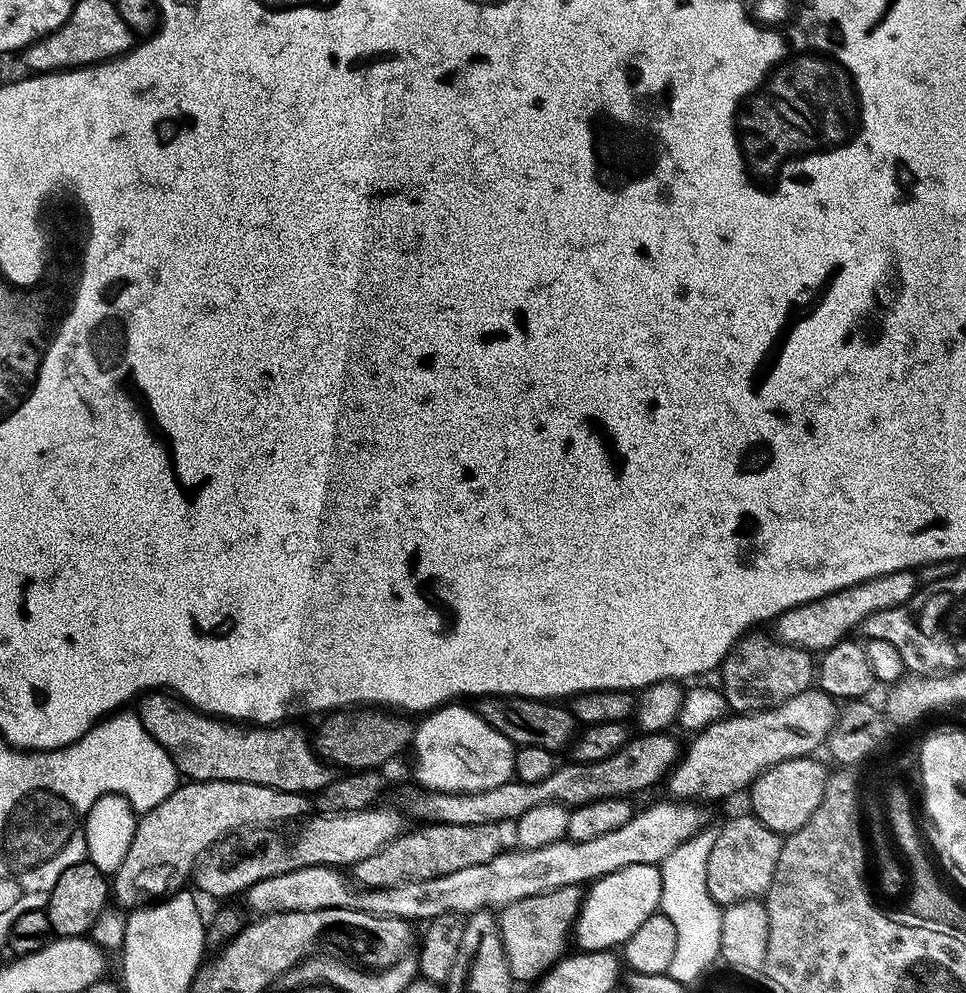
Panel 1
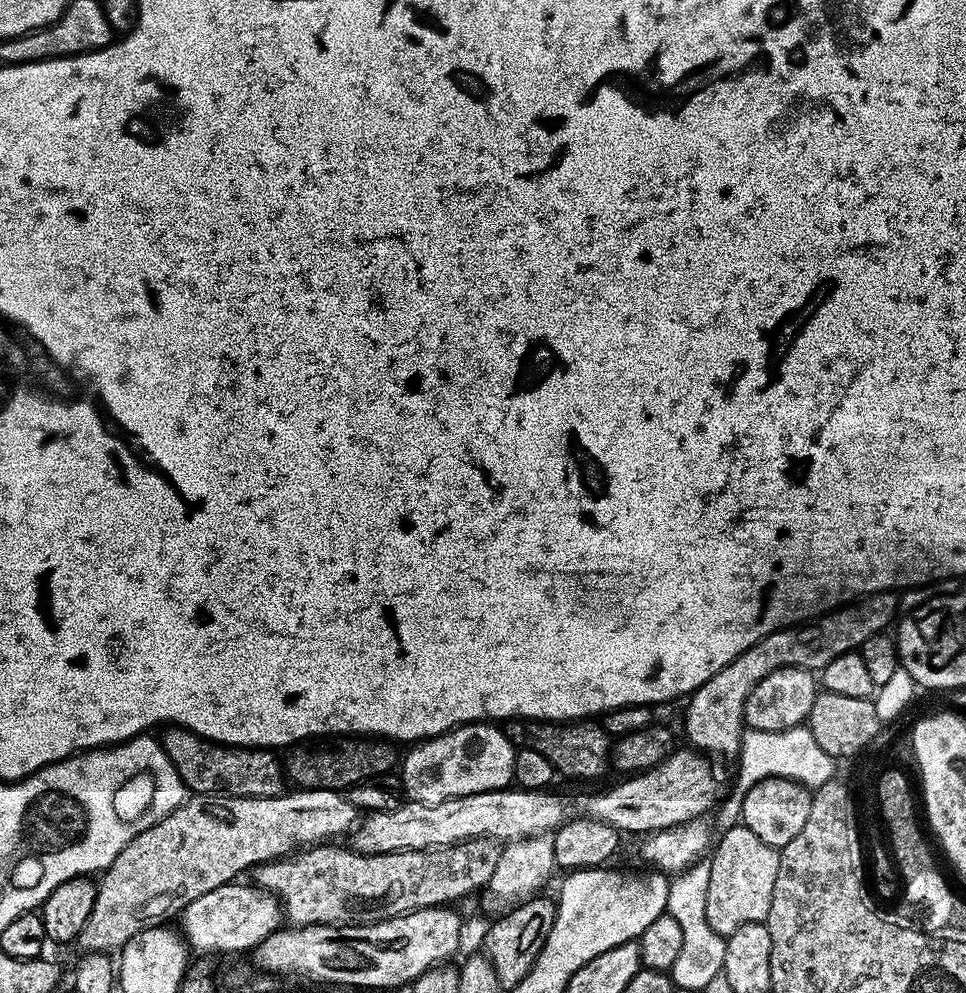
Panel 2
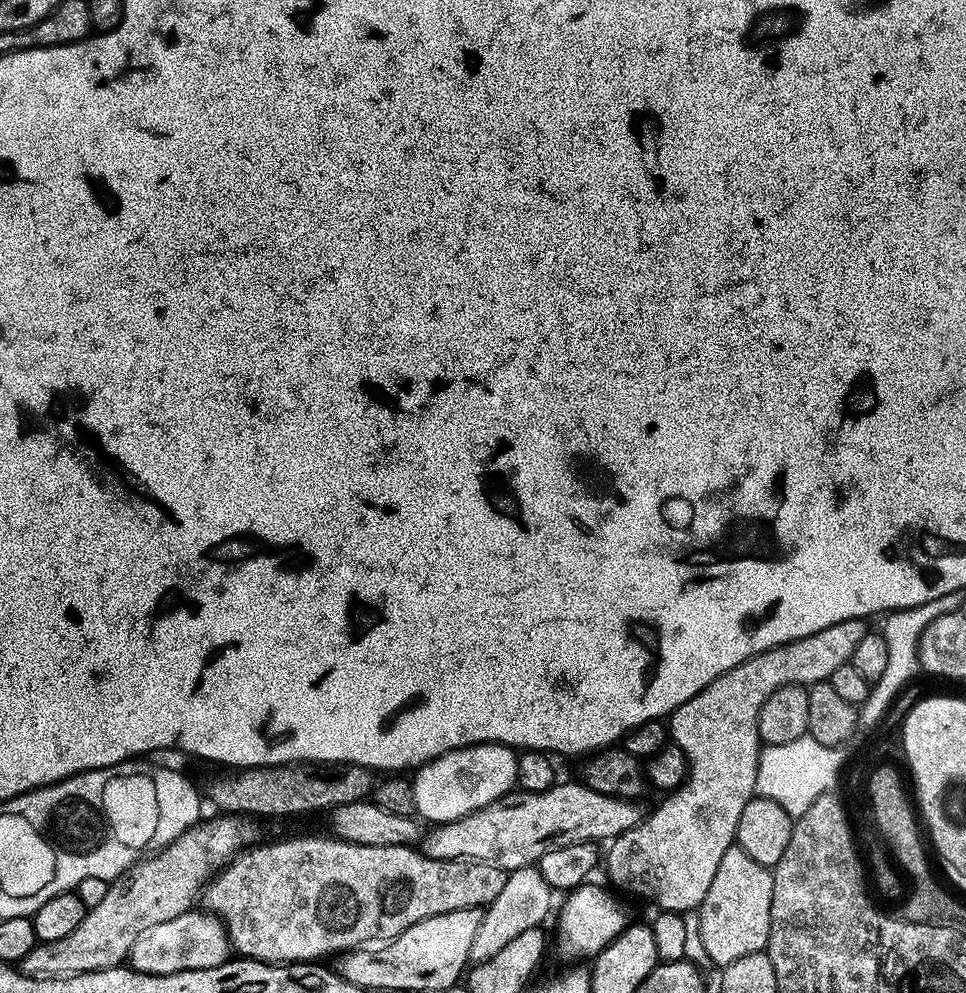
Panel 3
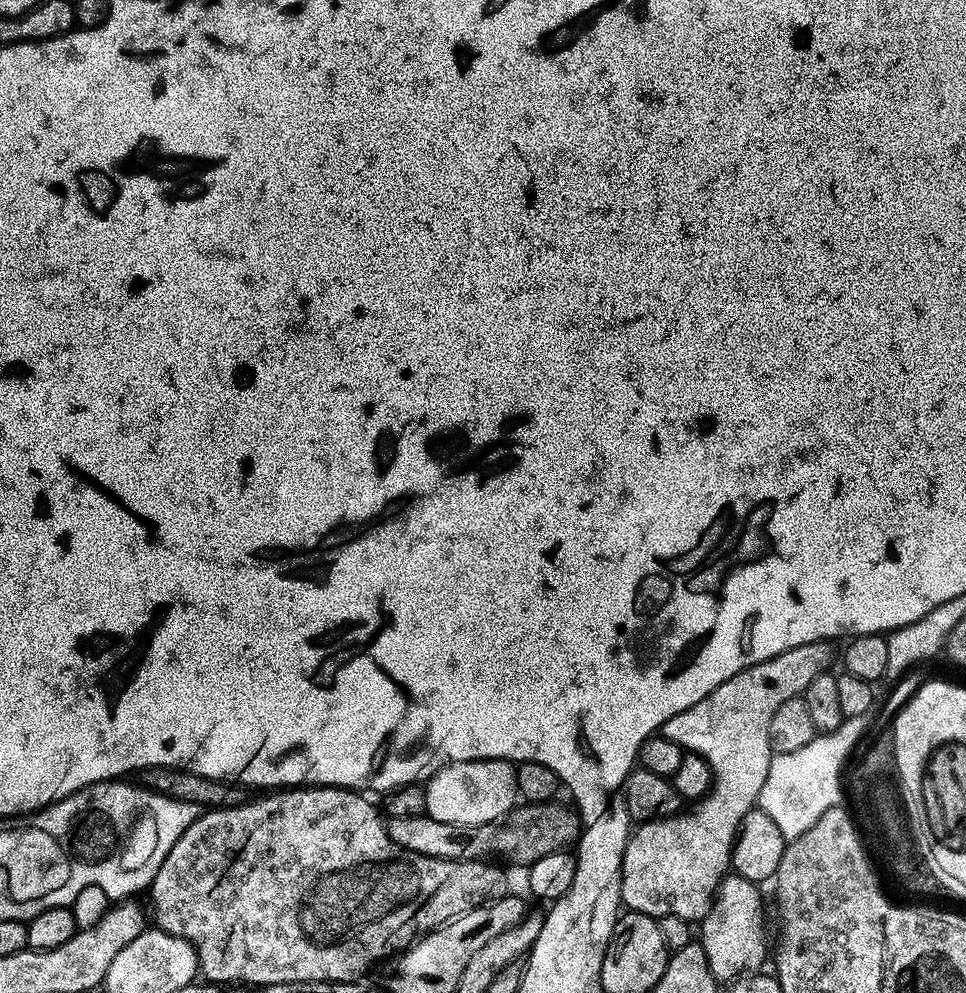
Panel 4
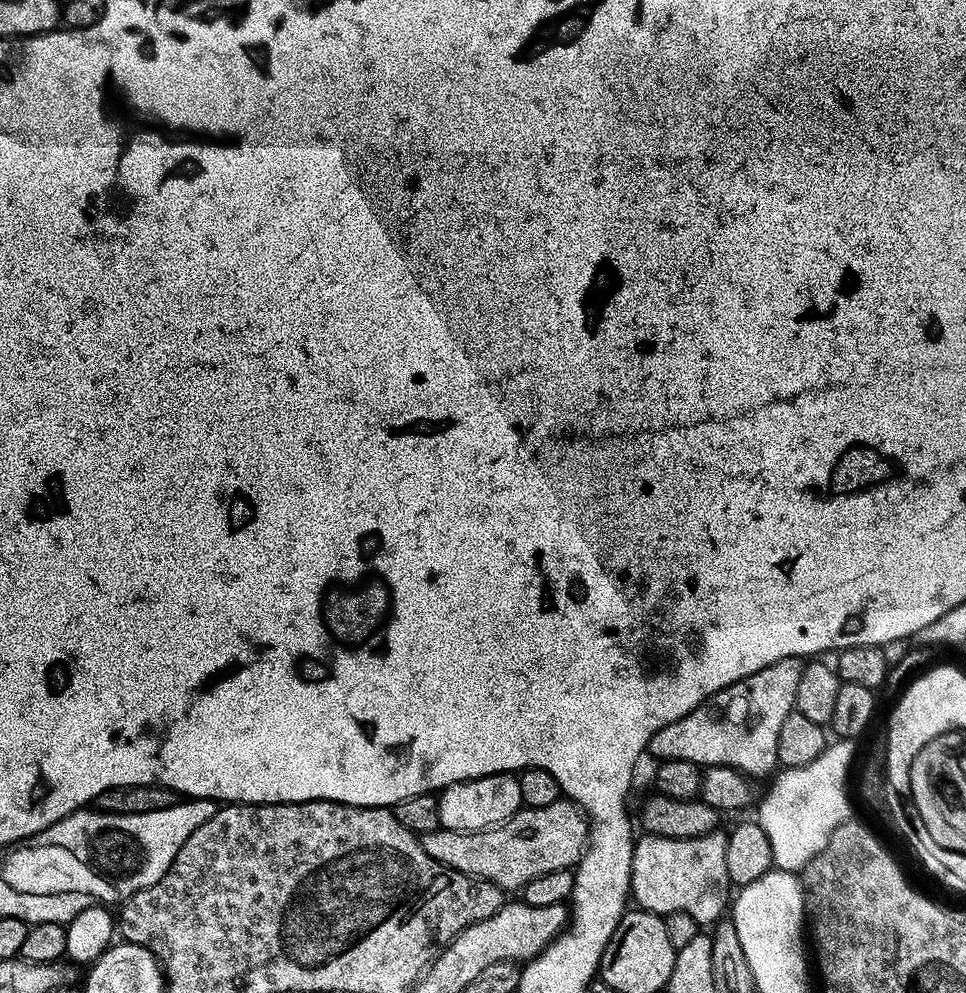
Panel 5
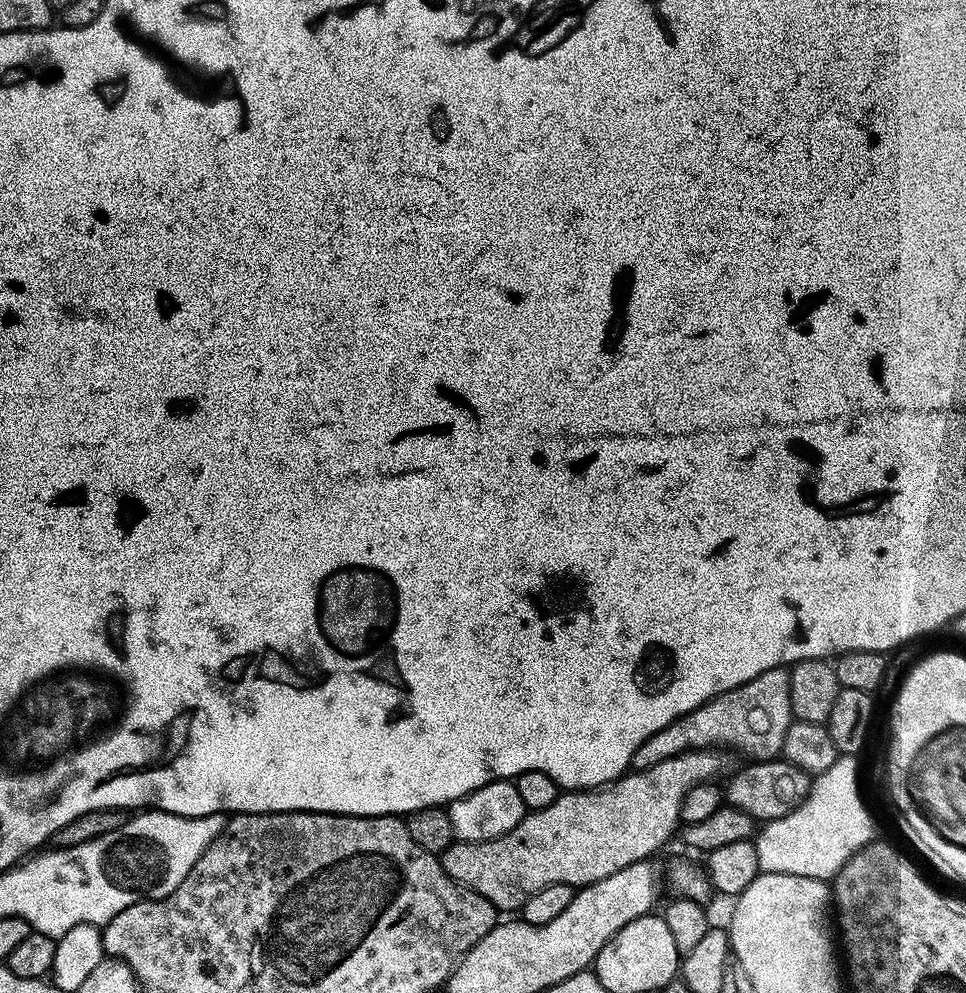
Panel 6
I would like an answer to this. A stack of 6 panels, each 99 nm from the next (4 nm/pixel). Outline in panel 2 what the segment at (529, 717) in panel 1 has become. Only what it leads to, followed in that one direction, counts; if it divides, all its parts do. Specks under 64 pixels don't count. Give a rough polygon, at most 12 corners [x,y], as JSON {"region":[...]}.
{"region":[[592,718],[520,722],[515,739],[561,777],[609,771],[610,736]]}

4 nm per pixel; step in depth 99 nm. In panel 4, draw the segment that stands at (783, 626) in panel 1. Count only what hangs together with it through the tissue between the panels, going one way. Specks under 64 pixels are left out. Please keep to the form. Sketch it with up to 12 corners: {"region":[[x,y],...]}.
{"region":[[794,646],[674,714],[662,735],[712,769],[696,824],[649,822],[621,905],[699,922],[774,755],[770,721],[832,664]]}

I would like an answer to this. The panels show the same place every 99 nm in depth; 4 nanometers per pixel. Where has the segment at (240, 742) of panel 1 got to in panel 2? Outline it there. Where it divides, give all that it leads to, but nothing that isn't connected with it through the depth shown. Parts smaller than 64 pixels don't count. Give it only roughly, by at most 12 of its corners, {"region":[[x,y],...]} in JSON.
{"region":[[179,726],[164,753],[189,793],[279,796],[277,753]]}

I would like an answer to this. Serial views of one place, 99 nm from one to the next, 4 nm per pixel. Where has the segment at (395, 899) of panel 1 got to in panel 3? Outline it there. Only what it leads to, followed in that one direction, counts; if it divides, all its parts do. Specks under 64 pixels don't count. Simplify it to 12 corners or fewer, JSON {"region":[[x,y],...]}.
{"region":[[189,910],[134,942],[146,975],[202,970],[229,959],[218,916]]}

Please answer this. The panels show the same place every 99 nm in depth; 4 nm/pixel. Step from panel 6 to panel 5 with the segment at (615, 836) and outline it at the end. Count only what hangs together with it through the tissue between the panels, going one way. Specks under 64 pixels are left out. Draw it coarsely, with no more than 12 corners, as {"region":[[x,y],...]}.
{"region":[[567,798],[481,832],[420,836],[430,858],[505,893],[572,868],[588,820]]}

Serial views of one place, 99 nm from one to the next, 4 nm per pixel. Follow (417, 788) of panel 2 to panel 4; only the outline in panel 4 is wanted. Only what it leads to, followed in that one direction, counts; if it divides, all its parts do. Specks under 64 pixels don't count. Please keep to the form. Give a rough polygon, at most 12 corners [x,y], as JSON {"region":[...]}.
{"region":[[471,760],[423,785],[426,815],[479,828],[517,807],[516,764]]}

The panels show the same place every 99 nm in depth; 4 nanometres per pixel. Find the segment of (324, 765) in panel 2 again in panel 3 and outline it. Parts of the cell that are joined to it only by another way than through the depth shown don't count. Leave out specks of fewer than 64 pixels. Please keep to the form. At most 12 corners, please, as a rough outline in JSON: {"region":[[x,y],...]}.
{"region":[[357,764],[232,770],[206,800],[224,814],[284,816],[368,800]]}

